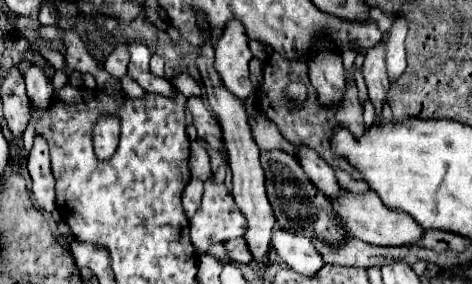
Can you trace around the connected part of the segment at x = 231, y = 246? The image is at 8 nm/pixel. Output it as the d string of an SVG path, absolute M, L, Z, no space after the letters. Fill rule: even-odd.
M234 238L234 240L228 240L224 244L228 256L234 260L234 262L240 262L240 264L252 264L252 254L248 252L248 244L244 238Z

